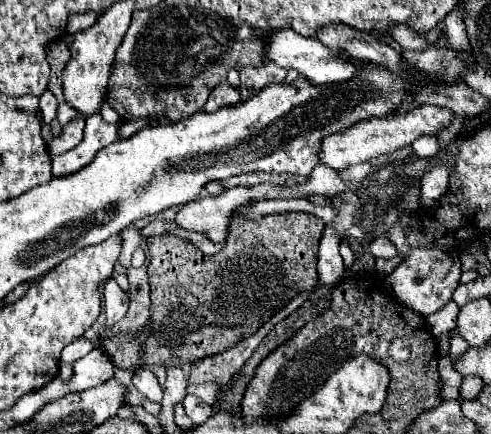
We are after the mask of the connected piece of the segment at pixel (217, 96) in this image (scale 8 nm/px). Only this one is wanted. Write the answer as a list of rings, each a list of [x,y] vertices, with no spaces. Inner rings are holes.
[[[224,81],[224,83],[220,83],[218,87],[212,89],[204,111],[206,111],[206,113],[212,113],[212,111],[216,111],[218,107],[224,107],[224,105],[228,105],[228,107],[238,105],[238,101],[240,101],[238,89],[234,89],[228,81]]]

